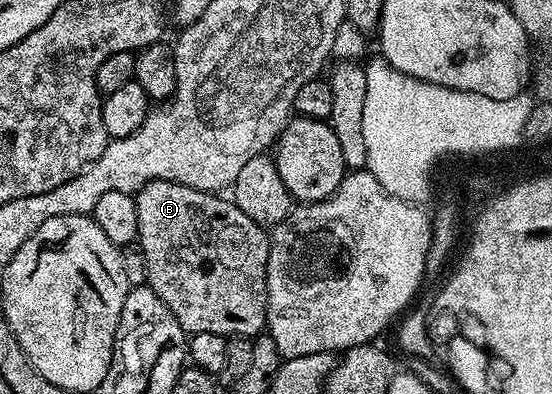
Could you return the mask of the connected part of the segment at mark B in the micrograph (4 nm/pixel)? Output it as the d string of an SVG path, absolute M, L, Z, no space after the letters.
M154 179L149 181L140 191L136 191L135 204L137 205L137 227L139 229L139 237L137 240L138 250L142 251L145 257L145 269L147 270L147 282L146 286L153 289L153 293L157 293L157 297L161 297L161 301L165 301L165 305L169 305L169 309L177 317L177 321L182 325L184 331L191 335L197 333L217 333L218 335L226 335L228 337L254 337L266 328L267 325L267 262L269 261L269 245L271 244L270 234L259 223L255 223L245 213L241 213L241 209L230 198L222 199L224 196L219 193L212 193L209 191L199 191L195 187L189 185L181 185L180 183L174 183L173 181L165 181L164 179Z

